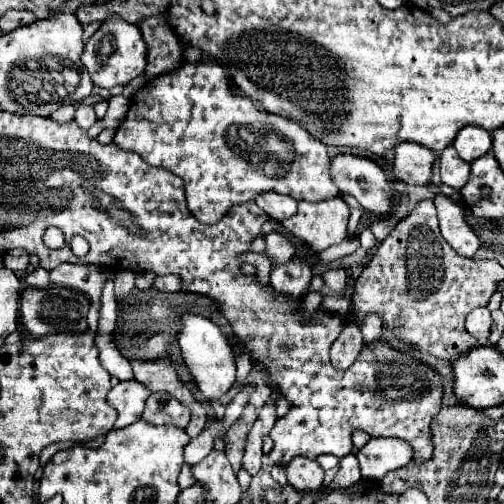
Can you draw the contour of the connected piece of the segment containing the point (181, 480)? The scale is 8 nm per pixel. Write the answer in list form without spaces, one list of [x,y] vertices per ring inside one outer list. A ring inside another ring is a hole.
[[[184,464],[178,477],[178,484],[180,486],[180,489],[184,490],[194,483],[195,481],[192,475],[192,466]]]

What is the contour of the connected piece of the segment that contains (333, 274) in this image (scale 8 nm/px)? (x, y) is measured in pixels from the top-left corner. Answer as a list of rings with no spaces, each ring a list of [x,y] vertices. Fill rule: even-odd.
[[[330,269],[330,271],[326,271],[326,273],[322,275],[322,279],[324,279],[326,289],[328,289],[330,293],[342,295],[342,291],[344,291],[344,287],[346,287],[348,275],[346,275],[344,269]]]

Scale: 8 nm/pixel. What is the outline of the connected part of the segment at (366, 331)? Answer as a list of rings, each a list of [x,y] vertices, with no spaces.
[[[368,315],[362,321],[362,335],[364,335],[364,345],[374,343],[382,337],[382,321],[378,315]]]

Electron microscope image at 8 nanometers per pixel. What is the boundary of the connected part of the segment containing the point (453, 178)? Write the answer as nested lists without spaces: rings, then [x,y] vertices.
[[[452,145],[446,147],[440,153],[440,177],[442,177],[442,183],[450,185],[452,189],[460,189],[468,181],[468,173],[470,173],[470,163],[460,159]]]

